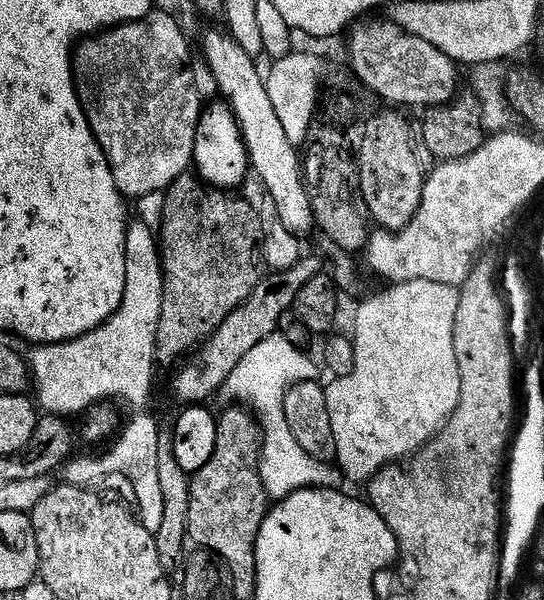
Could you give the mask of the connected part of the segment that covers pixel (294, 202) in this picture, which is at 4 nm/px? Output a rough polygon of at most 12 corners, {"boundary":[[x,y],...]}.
{"boundary":[[224,31],[201,40],[279,222],[314,231],[298,149],[262,73]]}

